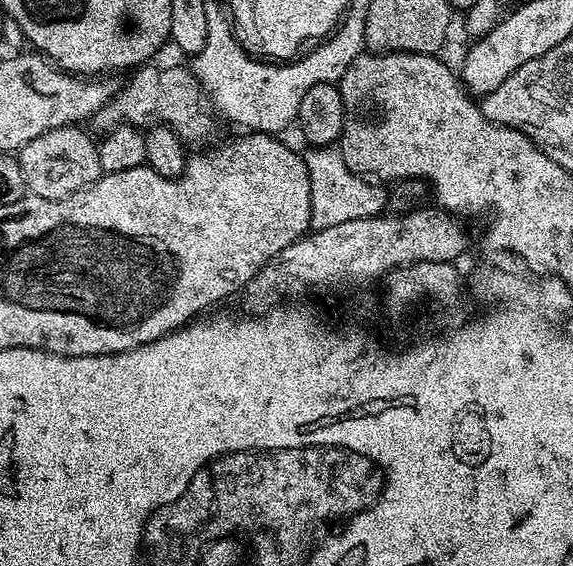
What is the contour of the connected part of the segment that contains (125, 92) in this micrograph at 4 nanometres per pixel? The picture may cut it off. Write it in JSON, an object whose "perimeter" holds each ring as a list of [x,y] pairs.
{"perimeter":[[[156,65],[141,66],[133,74],[137,75],[125,87],[121,86],[112,100],[97,115],[92,116],[91,126],[96,126],[100,133],[107,133],[121,125],[137,129],[163,125],[170,128],[179,139],[183,139],[185,144],[202,142],[212,131],[213,112],[206,106],[205,96],[195,75],[187,66],[152,66]]]}

